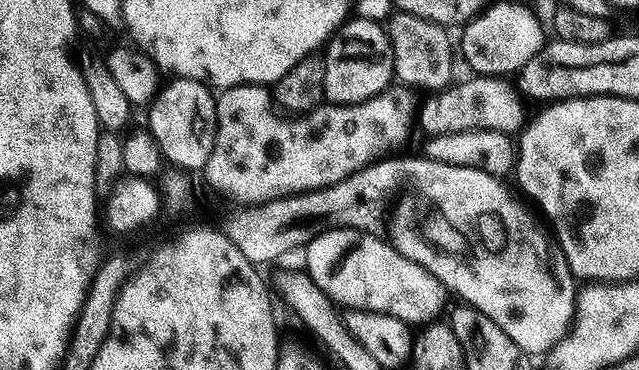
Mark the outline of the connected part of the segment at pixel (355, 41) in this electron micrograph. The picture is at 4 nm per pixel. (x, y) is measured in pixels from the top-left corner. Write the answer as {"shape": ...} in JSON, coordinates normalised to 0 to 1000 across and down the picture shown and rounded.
{"shape":[[[551,49],[515,105],[507,157],[507,254],[521,281],[559,281],[615,224],[620,181],[603,68],[593,54]]]}

